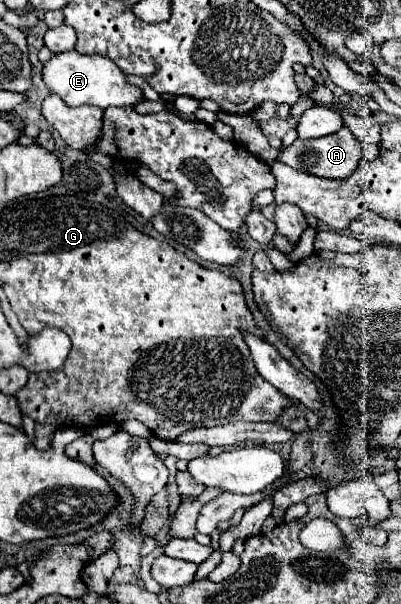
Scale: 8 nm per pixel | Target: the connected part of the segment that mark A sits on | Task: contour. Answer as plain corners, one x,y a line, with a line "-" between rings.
341,127
337,133
325,135
319,139
299,139
297,137
293,145
283,147
279,151
281,163
295,167
297,171
307,171
311,175
327,177
327,179
345,179
359,165
359,159
361,159
361,143
347,127

